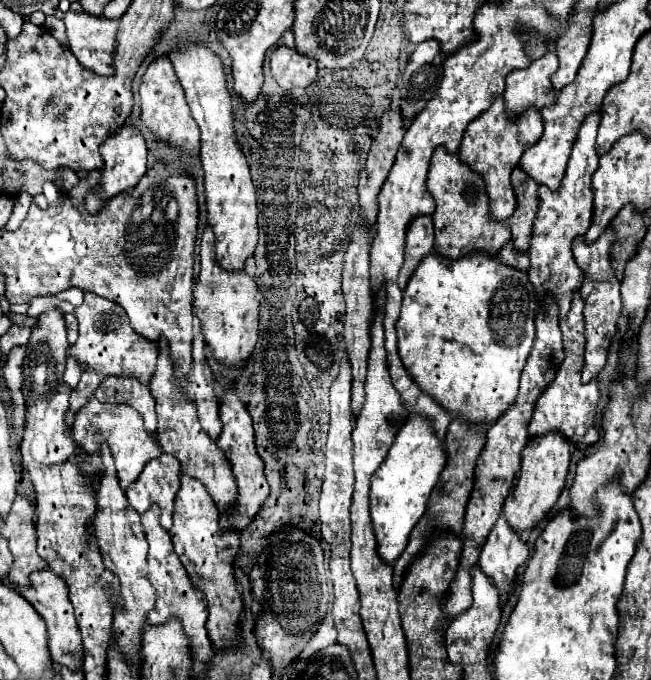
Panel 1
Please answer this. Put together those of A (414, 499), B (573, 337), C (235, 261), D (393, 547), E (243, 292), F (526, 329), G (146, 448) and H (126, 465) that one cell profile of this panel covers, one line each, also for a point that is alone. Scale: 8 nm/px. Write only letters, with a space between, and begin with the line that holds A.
A D
B
C
E
F
G H

